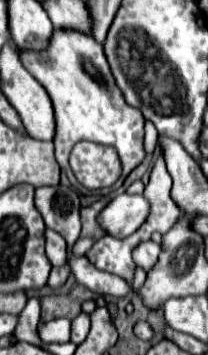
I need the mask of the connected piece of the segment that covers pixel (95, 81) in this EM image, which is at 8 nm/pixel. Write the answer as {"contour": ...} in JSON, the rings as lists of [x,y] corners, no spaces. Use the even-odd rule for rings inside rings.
{"contour":[[[56,30],[56,34],[52,36],[52,46],[48,46],[44,54],[20,52],[20,56],[26,70],[46,88],[46,92],[52,98],[56,110],[56,138],[54,138],[56,160],[60,168],[68,174],[70,182],[78,188],[78,180],[68,164],[68,156],[76,142],[88,140],[118,148],[122,160],[122,176],[112,186],[112,190],[122,186],[124,178],[146,156],[144,116],[138,108],[132,108],[126,102],[122,90],[116,86],[102,44],[98,44],[94,38],[84,38],[84,34],[64,34],[64,30]]]}

